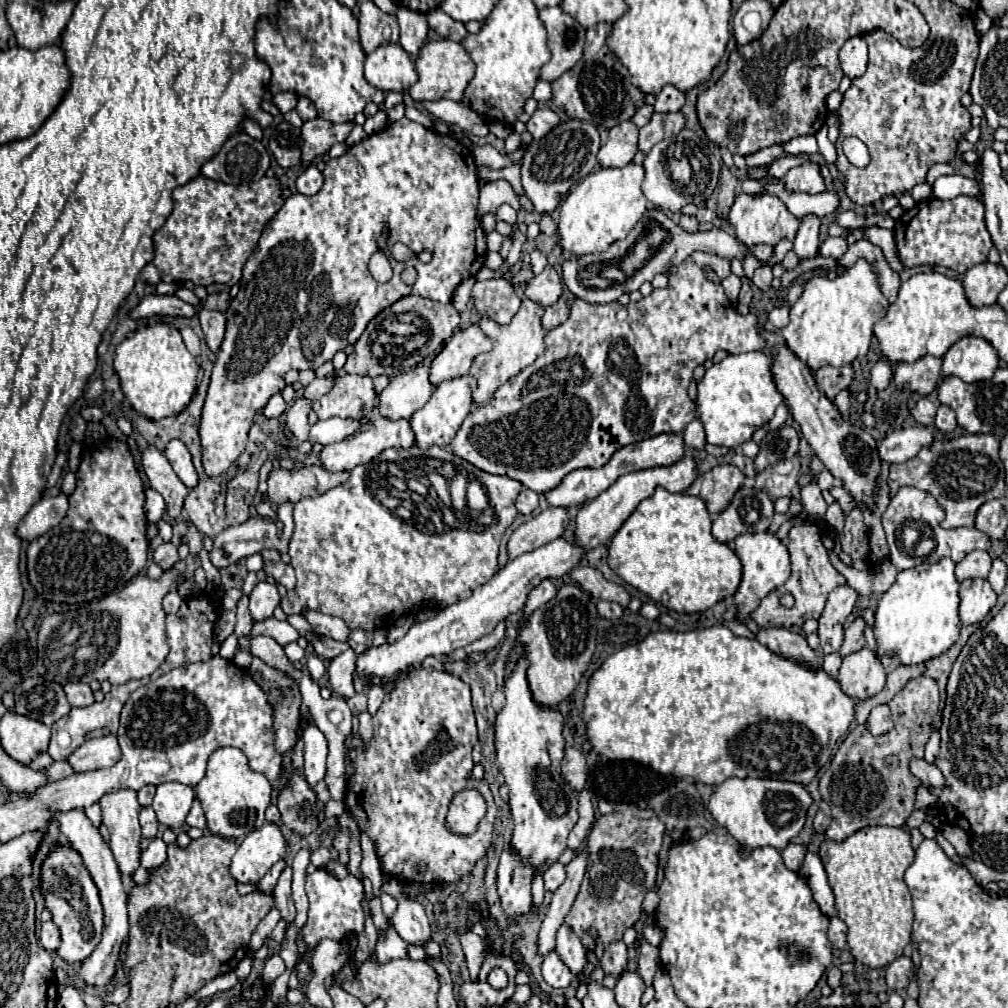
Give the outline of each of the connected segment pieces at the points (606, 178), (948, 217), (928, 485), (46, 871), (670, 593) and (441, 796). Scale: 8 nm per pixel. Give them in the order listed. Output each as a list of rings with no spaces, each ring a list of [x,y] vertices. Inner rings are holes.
[[[629,162],[623,168],[597,168],[587,174],[561,204],[559,246],[575,256],[603,252],[611,242],[627,238],[639,218],[647,212],[647,198],[641,192],[645,168]]]
[[[957,196],[953,200],[927,198],[915,204],[915,208],[903,212],[903,216],[895,222],[895,242],[897,250],[901,250],[901,262],[909,268],[921,264],[945,266],[955,270],[959,276],[975,264],[987,262],[993,242],[985,228],[983,212],[983,202],[971,196]]]
[[[961,434],[953,440],[937,440],[923,448],[915,458],[903,464],[891,464],[889,488],[895,494],[901,486],[915,486],[931,492],[945,508],[943,528],[975,526],[975,514],[981,504],[1007,494],[1005,470],[999,458],[999,440],[993,434]]]
[[[55,848],[51,856],[41,866],[41,886],[45,894],[47,910],[53,914],[53,922],[61,930],[61,946],[57,950],[59,958],[67,964],[83,962],[91,950],[99,944],[99,934],[103,930],[103,908],[99,900],[97,886],[93,884],[81,856],[73,848]]]
[[[657,488],[651,498],[645,498],[635,512],[623,522],[609,542],[609,566],[631,586],[653,598],[655,602],[683,612],[705,612],[719,600],[733,596],[741,582],[741,562],[725,542],[717,542],[711,534],[711,518],[701,498],[687,494],[673,494]]]
[[[415,670],[407,680],[397,680],[395,688],[385,694],[385,700],[377,714],[373,716],[373,738],[365,744],[359,734],[349,734],[345,748],[353,764],[353,776],[349,778],[349,790],[345,794],[345,808],[355,818],[361,832],[365,832],[373,842],[377,856],[381,860],[383,874],[395,876],[401,882],[457,882],[461,876],[469,874],[479,858],[483,858],[491,846],[493,822],[497,806],[489,792],[485,780],[473,778],[473,736],[477,734],[471,688],[453,674],[441,670]],[[477,788],[487,802],[487,816],[481,820],[479,830],[471,836],[455,836],[445,830],[445,812],[449,798],[463,790]]]

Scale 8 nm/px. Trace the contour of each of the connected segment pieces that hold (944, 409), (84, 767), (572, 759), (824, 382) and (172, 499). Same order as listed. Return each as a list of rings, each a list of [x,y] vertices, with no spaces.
[[[943,404],[939,406],[937,416],[935,416],[935,428],[941,432],[953,432],[957,428],[955,412],[949,406],[943,406]]]
[[[113,734],[103,738],[91,738],[67,756],[67,764],[75,772],[89,772],[99,768],[111,768],[121,758],[117,738]]]
[[[575,746],[565,748],[565,758],[563,758],[561,770],[563,770],[563,778],[567,780],[567,784],[573,790],[581,790],[585,786],[587,764],[585,764],[585,756]]]
[[[851,364],[847,366],[841,366],[841,368],[835,368],[835,366],[821,366],[817,372],[815,372],[815,380],[817,384],[823,388],[825,396],[827,398],[835,398],[841,390],[845,390],[855,378],[855,370]]]
[[[149,446],[143,452],[143,470],[149,478],[151,488],[157,490],[165,498],[167,512],[175,514],[177,518],[183,508],[185,498],[189,496],[189,490],[187,486],[183,486],[183,482],[179,482],[179,478],[175,478],[175,472],[171,464],[167,462],[167,458],[163,456],[163,452]]]

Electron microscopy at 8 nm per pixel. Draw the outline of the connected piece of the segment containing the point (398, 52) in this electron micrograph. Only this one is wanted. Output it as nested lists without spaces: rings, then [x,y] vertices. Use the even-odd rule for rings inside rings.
[[[383,44],[365,60],[365,78],[375,88],[389,92],[405,92],[417,82],[415,60],[399,44]]]

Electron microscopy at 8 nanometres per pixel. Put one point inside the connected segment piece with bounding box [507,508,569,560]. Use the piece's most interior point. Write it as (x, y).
(551, 523)

